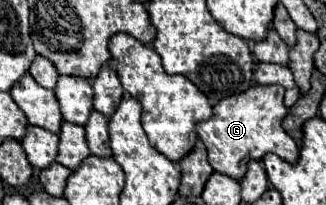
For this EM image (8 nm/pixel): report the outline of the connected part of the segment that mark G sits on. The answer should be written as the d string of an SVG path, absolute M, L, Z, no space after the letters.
M252 85L248 91L230 95L214 105L214 117L200 123L198 137L208 149L208 161L214 171L242 181L250 161L260 161L264 155L274 153L288 163L296 163L300 149L296 141L282 129L282 121L288 109L284 105L284 93L278 85Z

